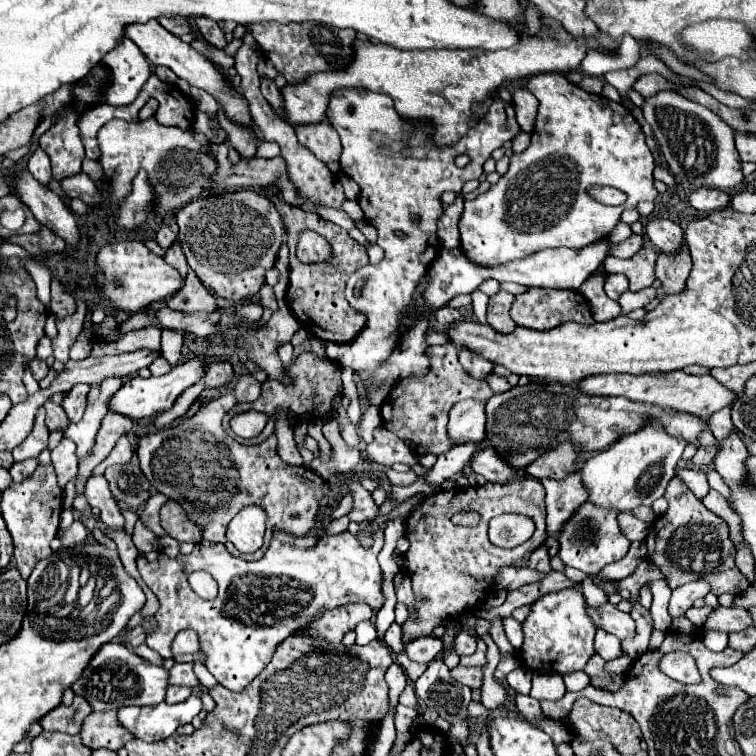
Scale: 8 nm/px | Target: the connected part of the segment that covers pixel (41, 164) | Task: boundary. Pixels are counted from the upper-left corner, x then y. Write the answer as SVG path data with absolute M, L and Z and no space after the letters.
M37 147L37 149L29 155L29 159L27 159L27 169L31 171L31 175L33 175L35 179L39 179L39 181L43 181L45 185L49 185L49 181L51 181L51 161L47 159L47 153L45 153L41 147Z

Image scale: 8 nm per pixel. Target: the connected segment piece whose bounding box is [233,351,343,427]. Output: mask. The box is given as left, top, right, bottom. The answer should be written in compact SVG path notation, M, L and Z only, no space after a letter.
M303 351L293 359L291 367L287 367L287 375L289 375L291 383L281 383L281 381L275 381L275 379L267 379L261 385L259 399L249 403L249 405L239 403L233 409L233 413L243 413L247 409L253 409L253 411L261 411L261 413L271 417L271 413L281 411L293 427L301 425L301 423L317 421L317 419L331 419L335 397L343 391L341 367L337 365L337 361L329 359L327 355L321 357L313 351Z

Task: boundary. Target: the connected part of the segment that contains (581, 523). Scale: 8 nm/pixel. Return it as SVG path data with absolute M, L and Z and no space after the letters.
M583 503L579 513L571 517L571 523L563 527L563 533L559 533L559 541L561 541L559 557L563 559L563 563L587 575L597 575L605 565L623 559L629 551L631 541L623 533L619 533L615 515L617 513L611 513L611 509L595 509L595 505Z

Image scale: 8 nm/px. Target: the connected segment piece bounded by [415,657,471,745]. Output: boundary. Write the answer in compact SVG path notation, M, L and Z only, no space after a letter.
M431 659L427 663L425 673L415 681L415 693L423 703L431 709L435 709L447 723L449 729L445 731L447 739L453 743L463 745L469 739L469 703L471 703L471 689L467 685L459 685L457 681L451 681L449 669L441 659Z

